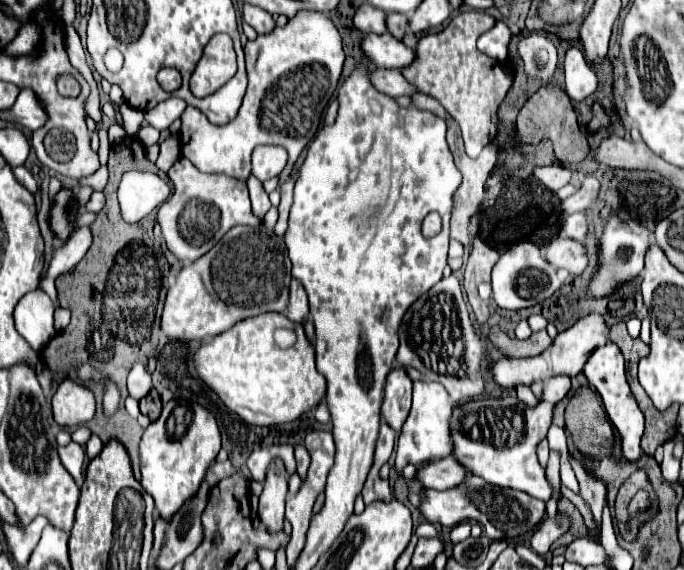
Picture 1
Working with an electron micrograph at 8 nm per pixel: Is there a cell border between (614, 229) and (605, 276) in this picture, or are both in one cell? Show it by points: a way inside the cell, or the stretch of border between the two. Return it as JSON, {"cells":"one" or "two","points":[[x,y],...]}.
{"cells":"one","points":[[608,253]]}

